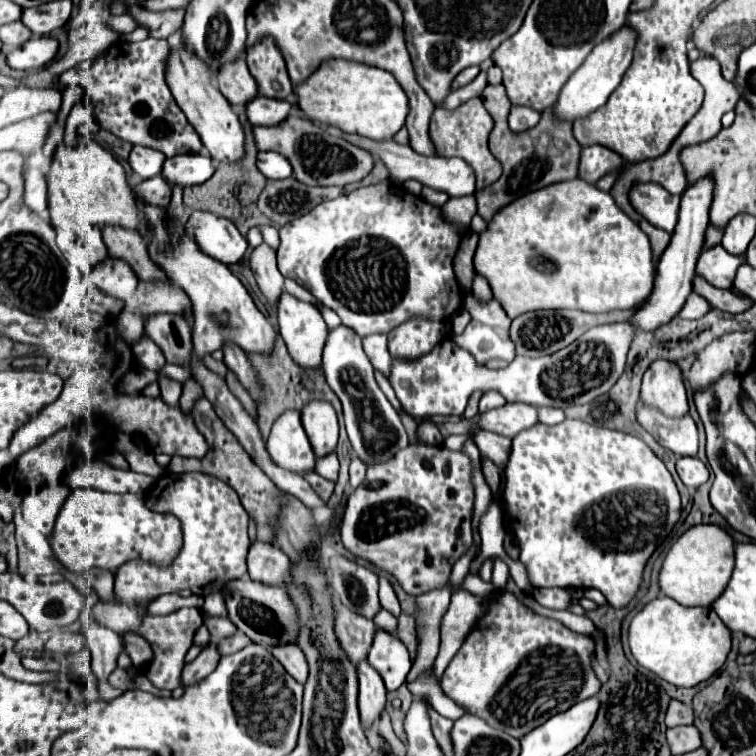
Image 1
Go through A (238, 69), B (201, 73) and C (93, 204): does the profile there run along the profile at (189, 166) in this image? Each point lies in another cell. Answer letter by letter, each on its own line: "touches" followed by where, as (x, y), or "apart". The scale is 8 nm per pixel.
A: apart
B: touches (209, 155)
C: apart

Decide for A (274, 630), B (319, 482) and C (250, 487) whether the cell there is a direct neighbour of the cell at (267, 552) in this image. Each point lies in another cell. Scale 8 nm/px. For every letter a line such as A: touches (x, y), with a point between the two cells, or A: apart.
A: touches (263, 582)
B: apart
C: touches (265, 542)

